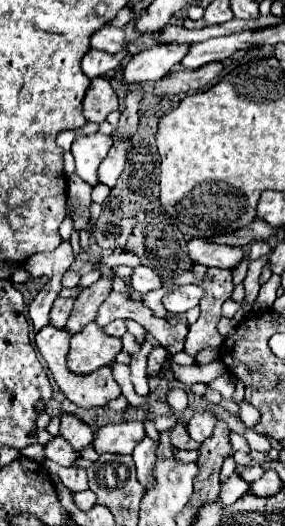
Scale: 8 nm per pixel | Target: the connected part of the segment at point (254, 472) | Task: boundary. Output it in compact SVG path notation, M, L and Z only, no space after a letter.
M245 467L245 469L239 471L239 475L241 475L241 479L245 479L247 483L253 483L253 481L257 481L261 475L265 475L265 469L263 469L263 467Z

